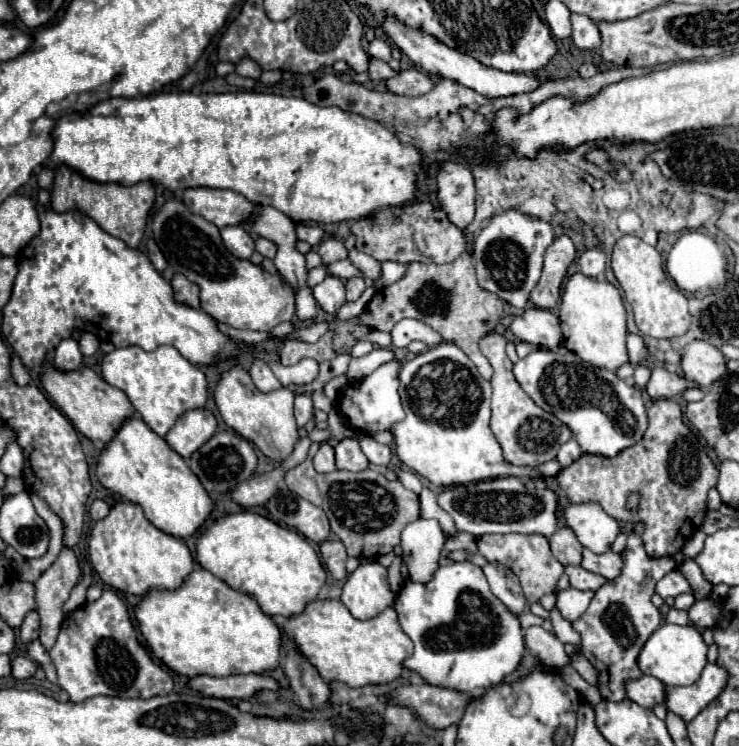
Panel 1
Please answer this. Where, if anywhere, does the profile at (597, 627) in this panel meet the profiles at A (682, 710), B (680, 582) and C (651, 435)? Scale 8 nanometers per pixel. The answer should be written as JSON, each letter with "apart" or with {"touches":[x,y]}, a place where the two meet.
{"A":"apart","B":{"touches":[662,577]},"C":{"touches":[646,551]}}

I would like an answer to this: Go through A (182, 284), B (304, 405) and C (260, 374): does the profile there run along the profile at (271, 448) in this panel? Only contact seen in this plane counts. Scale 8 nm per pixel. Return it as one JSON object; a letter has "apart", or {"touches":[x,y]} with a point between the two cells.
{"A":"apart","B":{"touches":[294,414]},"C":{"touches":[258,388]}}

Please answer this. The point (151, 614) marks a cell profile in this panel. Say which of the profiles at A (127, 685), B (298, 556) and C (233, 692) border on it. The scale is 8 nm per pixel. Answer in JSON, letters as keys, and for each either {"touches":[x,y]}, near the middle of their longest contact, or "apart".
{"A":{"touches":[144,642]},"B":{"touches":[236,590]},"C":{"touches":[229,674]}}

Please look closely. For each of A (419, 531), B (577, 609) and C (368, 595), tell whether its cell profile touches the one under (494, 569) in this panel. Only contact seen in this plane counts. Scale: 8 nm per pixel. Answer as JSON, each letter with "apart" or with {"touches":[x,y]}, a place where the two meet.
{"A":"apart","B":"apart","C":"apart"}

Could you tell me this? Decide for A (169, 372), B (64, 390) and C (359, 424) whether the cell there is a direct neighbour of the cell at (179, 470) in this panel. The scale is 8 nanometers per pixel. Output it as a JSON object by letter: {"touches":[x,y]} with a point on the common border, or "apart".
{"A":{"touches":[149,426]},"B":{"touches":[119,428]},"C":"apart"}

